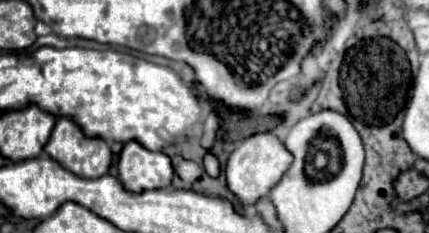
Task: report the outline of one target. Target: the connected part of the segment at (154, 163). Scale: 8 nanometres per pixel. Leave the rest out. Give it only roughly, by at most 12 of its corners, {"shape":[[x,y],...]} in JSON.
{"shape":[[138,142],[120,152],[118,178],[128,192],[168,188],[168,156]]}

